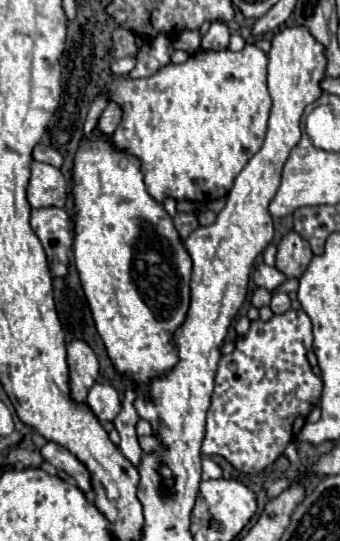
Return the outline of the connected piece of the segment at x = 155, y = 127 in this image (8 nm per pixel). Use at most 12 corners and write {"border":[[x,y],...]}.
{"border":[[267,56],[115,76],[113,146],[163,204],[227,196],[271,112]]}

